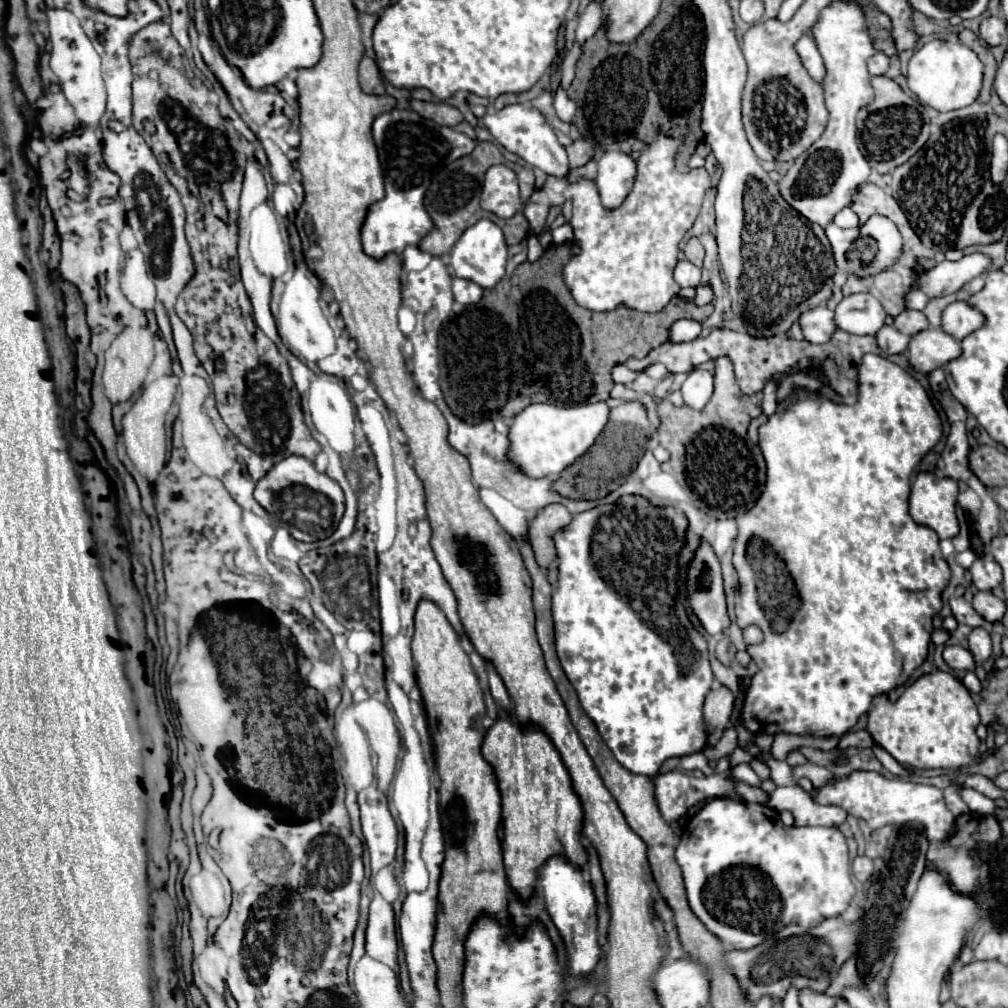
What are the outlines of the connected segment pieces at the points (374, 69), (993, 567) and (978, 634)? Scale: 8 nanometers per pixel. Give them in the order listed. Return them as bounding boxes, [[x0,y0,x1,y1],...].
[[358,56,386,96],[970,558,1002,590],[968,628,992,681]]

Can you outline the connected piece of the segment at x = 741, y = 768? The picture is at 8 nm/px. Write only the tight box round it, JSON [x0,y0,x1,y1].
[730,764,762,786]

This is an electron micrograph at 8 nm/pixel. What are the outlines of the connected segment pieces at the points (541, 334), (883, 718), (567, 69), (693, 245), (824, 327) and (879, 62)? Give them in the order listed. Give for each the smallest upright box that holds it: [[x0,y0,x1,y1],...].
[[440,242,714,424],[868,670,980,768],[560,44,580,90],[684,238,704,268],[798,304,836,344],[868,52,890,76]]

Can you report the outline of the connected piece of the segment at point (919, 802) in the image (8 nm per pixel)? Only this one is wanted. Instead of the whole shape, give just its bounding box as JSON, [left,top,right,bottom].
[814,770,956,840]

